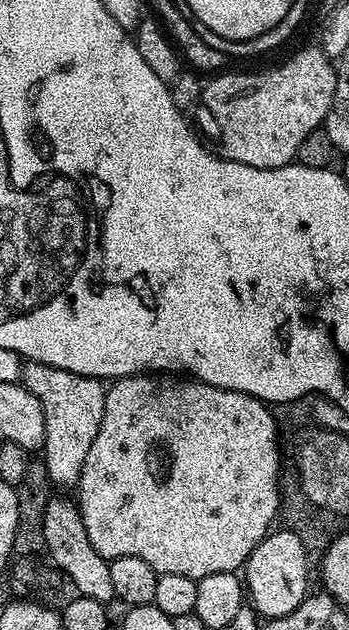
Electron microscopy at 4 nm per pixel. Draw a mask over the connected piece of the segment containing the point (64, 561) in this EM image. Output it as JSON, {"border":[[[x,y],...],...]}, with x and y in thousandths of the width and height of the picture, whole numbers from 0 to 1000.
{"border":[[[152,789],[138,794],[123,821],[126,873],[140,873],[135,881],[149,895],[215,922],[223,944],[246,944],[304,960],[321,959],[330,946],[318,935],[312,889],[272,878],[272,865],[261,865],[261,852],[249,852],[249,840],[238,833],[232,806],[206,790],[198,792]]]}

